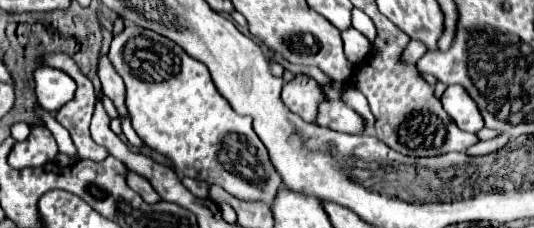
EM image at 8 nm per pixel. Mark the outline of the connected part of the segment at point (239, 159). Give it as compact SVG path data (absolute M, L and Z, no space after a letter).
M126 24L126 28L114 36L108 58L126 84L128 116L136 134L146 146L170 158L180 176L218 184L232 196L246 202L266 202L268 206L272 206L276 190L280 190L282 186L282 178L280 174L276 174L272 162L268 162L268 150L264 150L264 144L260 142L260 138L256 138L256 132L252 130L252 118L240 116L232 110L228 100L216 90L210 72L202 62L190 58L170 38L132 24Z

